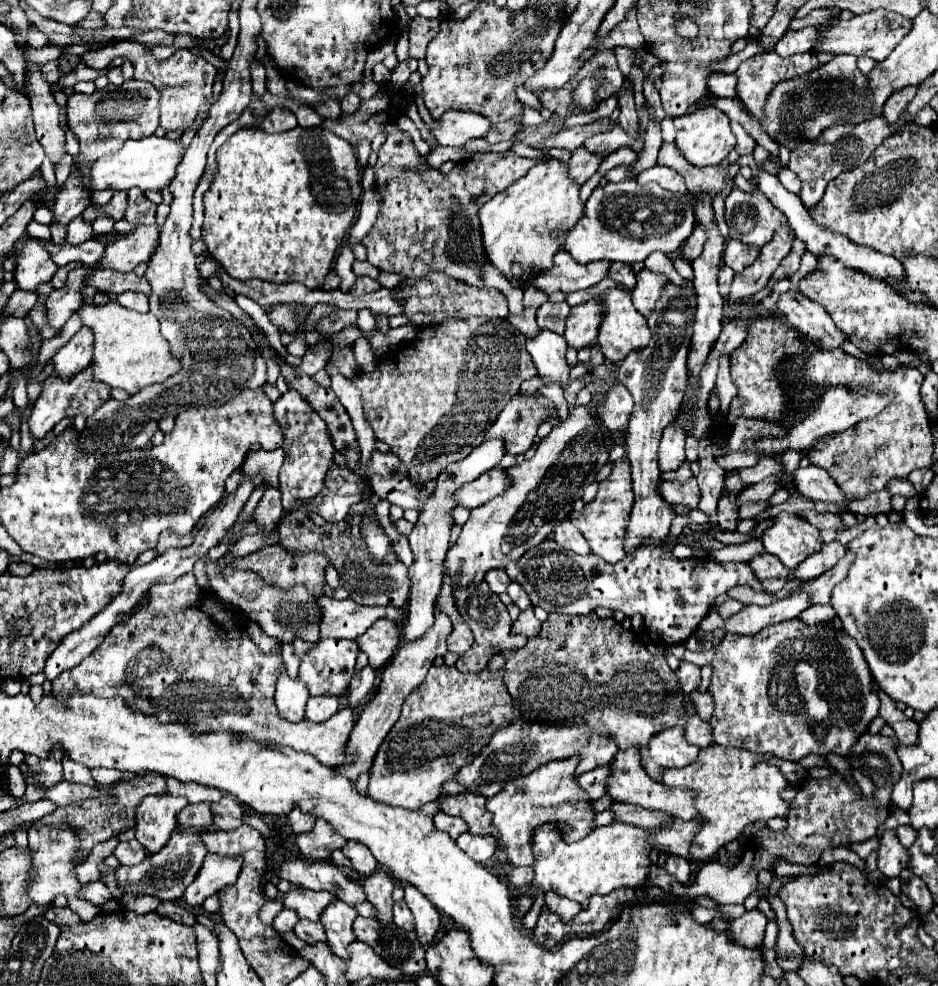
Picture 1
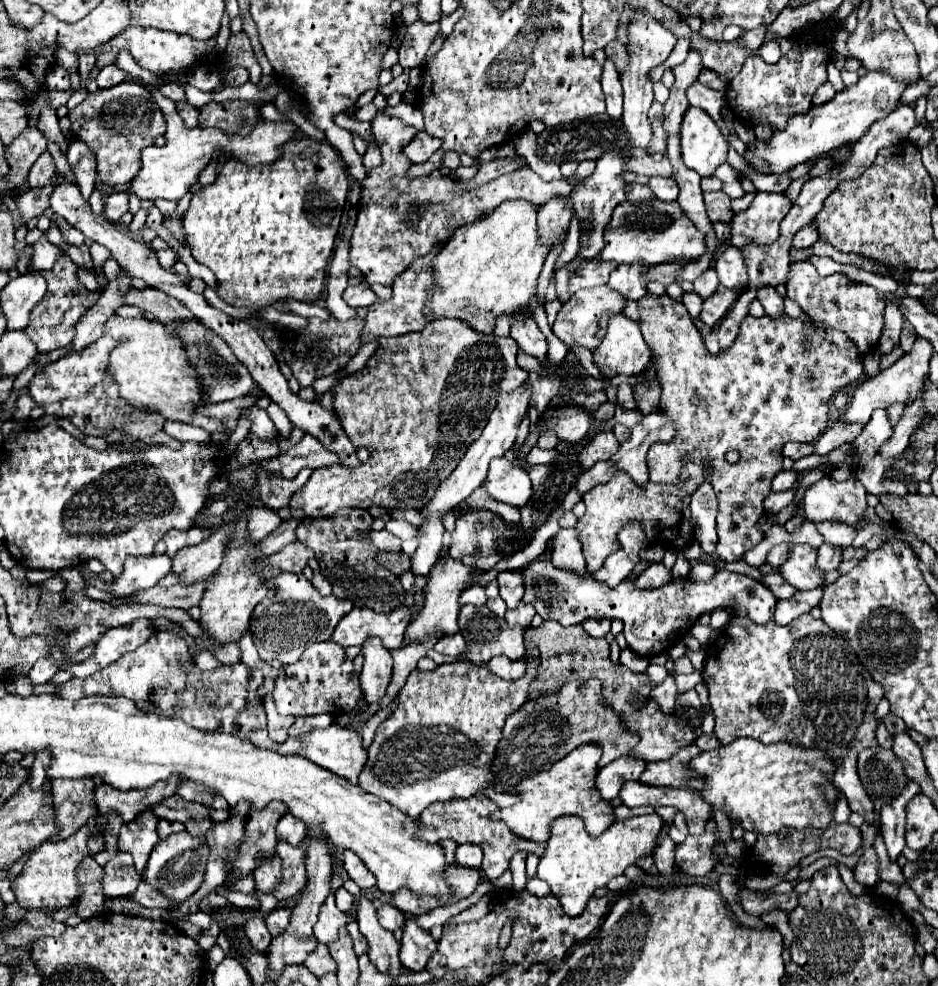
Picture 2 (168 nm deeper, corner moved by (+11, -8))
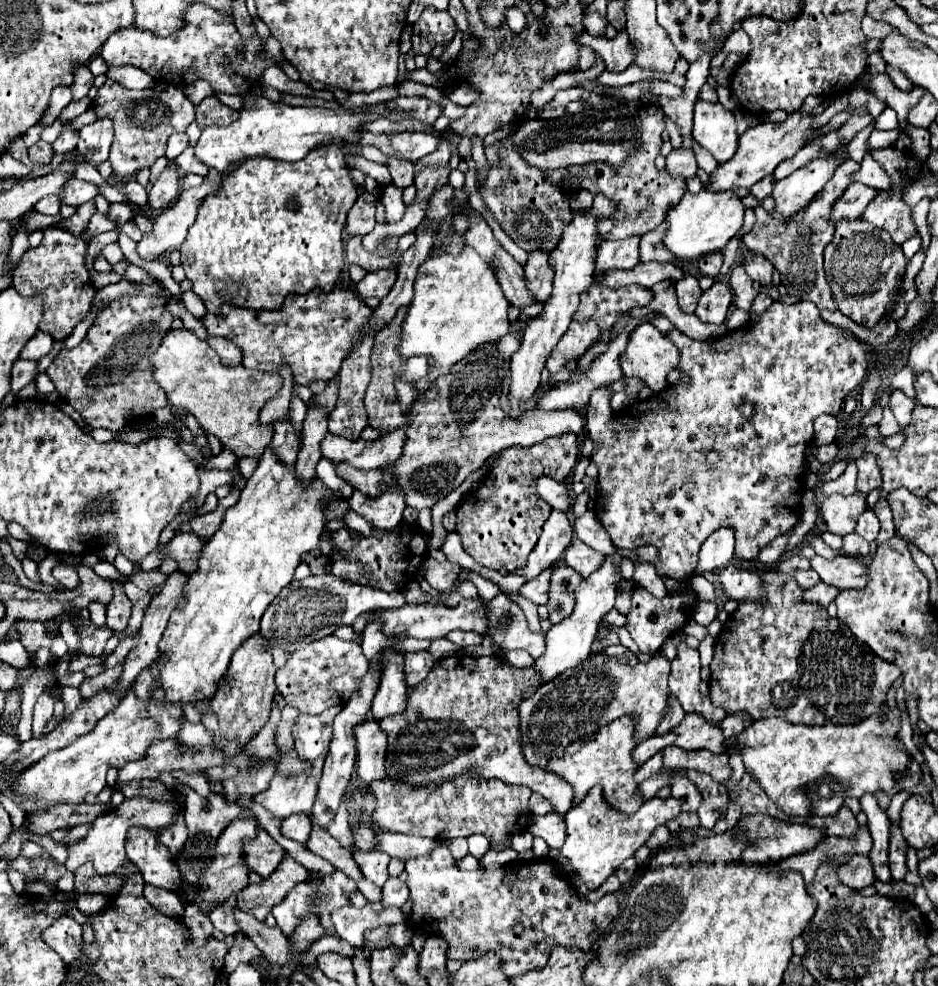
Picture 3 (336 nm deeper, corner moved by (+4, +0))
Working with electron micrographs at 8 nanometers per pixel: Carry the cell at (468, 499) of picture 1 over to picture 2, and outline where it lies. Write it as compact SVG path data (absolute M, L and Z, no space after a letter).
M496 458L490 462L488 478L482 486L494 500L516 508L526 506L532 498L532 482L528 478L528 472L506 458Z

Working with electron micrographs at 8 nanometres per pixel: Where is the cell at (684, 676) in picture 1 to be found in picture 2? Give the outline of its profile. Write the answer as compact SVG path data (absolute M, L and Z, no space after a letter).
M666 676L666 680L652 688L652 698L656 698L656 704L660 706L660 710L664 710L666 714L674 714L676 712L676 682L672 676Z

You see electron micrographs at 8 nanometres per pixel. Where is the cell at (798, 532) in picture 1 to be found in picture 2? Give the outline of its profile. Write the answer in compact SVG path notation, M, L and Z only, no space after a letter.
M794 544L792 554L784 566L780 566L780 574L798 590L812 590L824 586L824 572L816 566L818 552L806 544Z

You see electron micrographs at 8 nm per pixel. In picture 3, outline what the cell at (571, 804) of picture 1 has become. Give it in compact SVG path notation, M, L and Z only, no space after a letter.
M617 718L611 724L603 726L595 740L587 742L579 752L565 754L563 758L553 758L545 770L557 774L559 778L567 780L573 788L573 804L577 804L591 786L603 788L605 802L621 812L621 814L633 814L643 804L643 798L637 792L637 784L633 782L633 772L637 770L637 764L631 758L631 750L635 748L635 742L631 742L631 722L627 718Z

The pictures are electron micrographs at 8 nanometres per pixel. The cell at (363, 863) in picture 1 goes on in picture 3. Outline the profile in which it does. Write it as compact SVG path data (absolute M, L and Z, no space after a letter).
M355 850L353 858L355 858L355 862L361 868L365 878L369 878L377 886L385 884L387 864L391 860L385 852L381 852L381 850Z

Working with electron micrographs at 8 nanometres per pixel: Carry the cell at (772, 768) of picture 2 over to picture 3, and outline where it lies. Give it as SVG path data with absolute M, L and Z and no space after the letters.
M889 710L885 724L879 718L867 718L855 726L791 726L779 718L765 718L727 738L725 744L729 744L727 754L743 758L745 772L787 816L831 816L845 798L893 788L893 772L903 770L911 760L895 740L899 716L899 710Z

